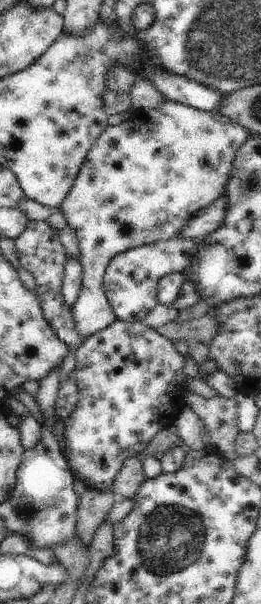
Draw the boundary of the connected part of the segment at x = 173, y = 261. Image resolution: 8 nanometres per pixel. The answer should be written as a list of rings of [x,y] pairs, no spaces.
[[[176,237],[169,241],[156,241],[151,245],[144,245],[117,254],[106,267],[103,276],[105,293],[121,321],[143,321],[157,301],[158,281],[170,273],[182,274],[192,266],[193,258],[203,246],[204,237]]]

